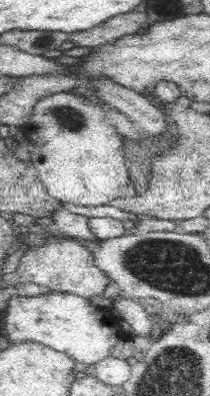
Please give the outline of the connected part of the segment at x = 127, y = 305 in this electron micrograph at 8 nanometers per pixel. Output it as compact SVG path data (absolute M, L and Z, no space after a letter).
M122 295L115 298L111 305L110 308L116 308L120 316L130 325L133 337L147 337L152 332L154 319L145 311L145 305L139 300Z

